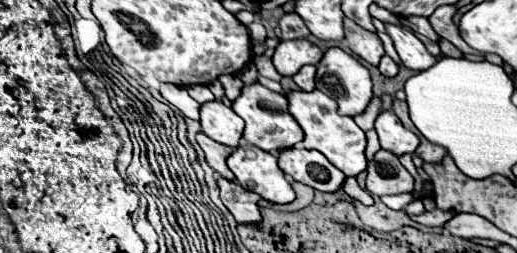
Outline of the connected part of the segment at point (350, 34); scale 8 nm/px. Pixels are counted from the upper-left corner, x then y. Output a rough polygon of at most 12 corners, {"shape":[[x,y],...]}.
{"shape":[[344,19],[348,49],[370,65],[384,55],[378,35]]}

